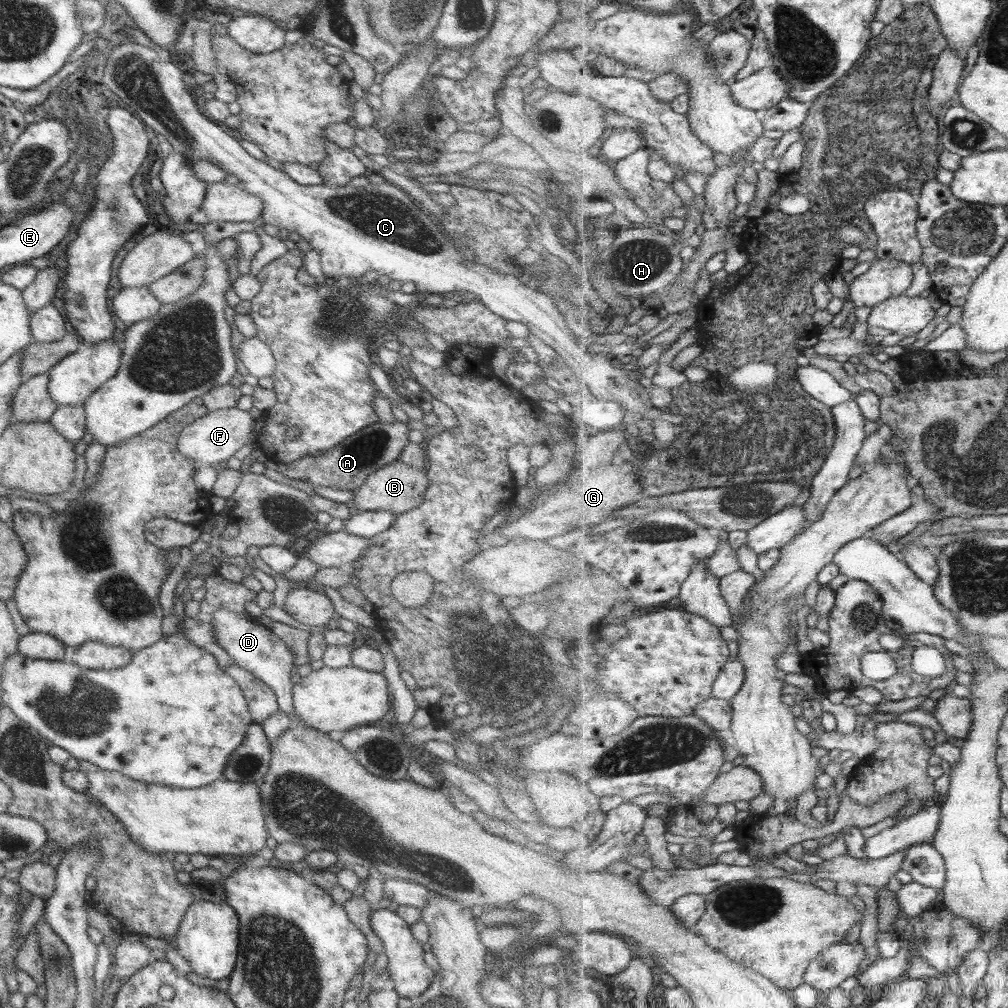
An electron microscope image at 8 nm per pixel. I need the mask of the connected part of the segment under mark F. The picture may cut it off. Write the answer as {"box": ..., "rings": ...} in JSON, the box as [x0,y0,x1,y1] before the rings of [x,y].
{"box":[176,407,256,467],"rings":[[[235,407],[206,412],[206,414],[186,424],[176,440],[176,450],[181,453],[194,467],[216,466],[227,460],[243,444],[250,442],[251,431],[256,418],[247,414],[247,411]]]}

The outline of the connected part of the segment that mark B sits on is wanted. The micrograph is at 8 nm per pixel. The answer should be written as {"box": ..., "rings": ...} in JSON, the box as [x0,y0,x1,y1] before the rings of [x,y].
{"box":[352,460,428,515],"rings":[[[395,460],[393,463],[377,468],[370,472],[353,492],[352,502],[355,508],[362,511],[377,509],[392,512],[394,515],[406,510],[415,508],[421,501],[423,493],[427,488],[428,480],[425,474],[425,468],[412,467],[404,465]]]}

